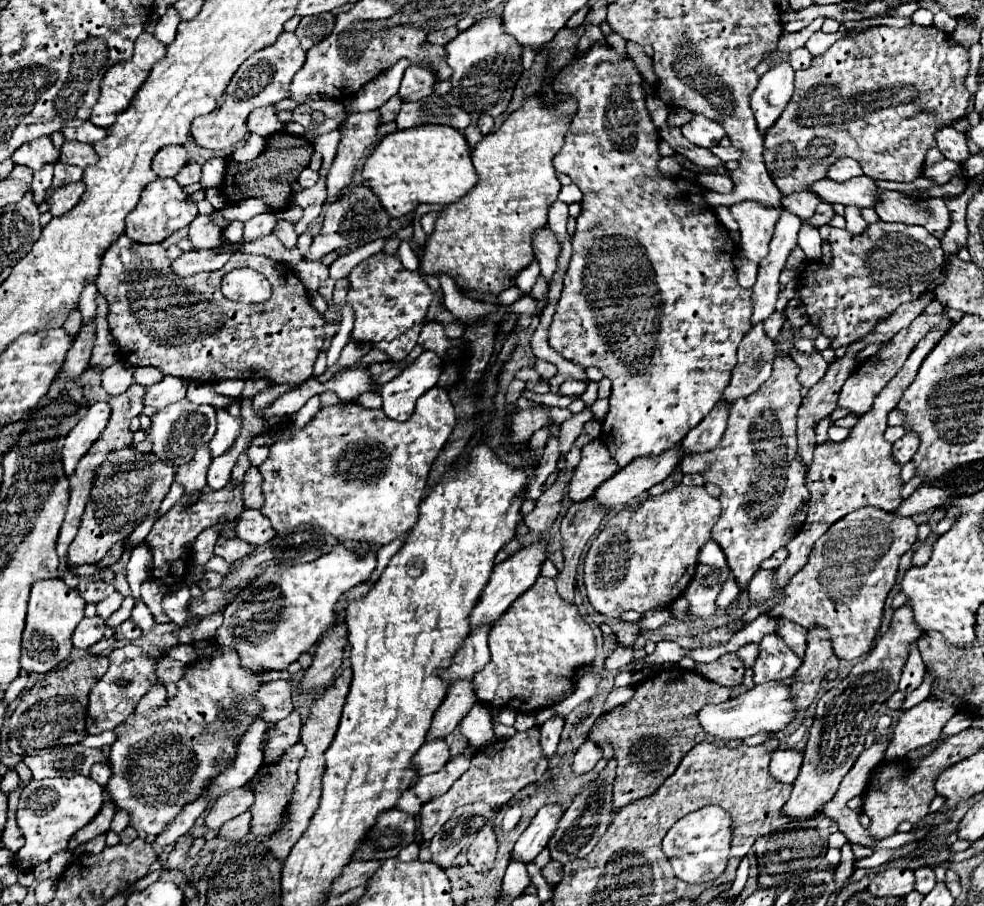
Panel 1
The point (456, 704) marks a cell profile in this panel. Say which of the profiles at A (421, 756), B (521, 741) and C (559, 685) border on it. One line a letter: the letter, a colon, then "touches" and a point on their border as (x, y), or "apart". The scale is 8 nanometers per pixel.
A: touches (434, 739)
B: apart
C: touches (474, 690)

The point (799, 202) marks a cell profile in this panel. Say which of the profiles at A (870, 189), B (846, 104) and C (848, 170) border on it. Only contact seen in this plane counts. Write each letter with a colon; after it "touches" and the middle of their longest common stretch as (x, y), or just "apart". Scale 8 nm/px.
A: touches (814, 193)
B: touches (796, 191)
C: apart

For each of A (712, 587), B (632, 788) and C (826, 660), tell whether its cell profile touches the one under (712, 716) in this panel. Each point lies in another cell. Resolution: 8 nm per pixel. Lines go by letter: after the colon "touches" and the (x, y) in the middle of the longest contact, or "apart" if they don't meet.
A: apart
B: touches (700, 709)
C: touches (791, 696)

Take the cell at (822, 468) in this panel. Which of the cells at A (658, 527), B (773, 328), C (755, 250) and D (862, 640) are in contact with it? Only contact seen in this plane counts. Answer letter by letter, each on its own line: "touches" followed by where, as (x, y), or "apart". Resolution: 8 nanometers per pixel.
A: apart
B: apart
C: apart
D: touches (823, 534)

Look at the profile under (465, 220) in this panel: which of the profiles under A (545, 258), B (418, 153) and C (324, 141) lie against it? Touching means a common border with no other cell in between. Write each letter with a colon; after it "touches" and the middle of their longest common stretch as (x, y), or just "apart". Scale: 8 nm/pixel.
A: touches (532, 239)
B: touches (470, 187)
C: apart

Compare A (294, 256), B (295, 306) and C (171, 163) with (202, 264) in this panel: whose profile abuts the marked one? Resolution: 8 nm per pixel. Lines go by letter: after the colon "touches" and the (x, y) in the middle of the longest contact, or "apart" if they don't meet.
A: touches (221, 250)
B: touches (200, 271)
C: apart

